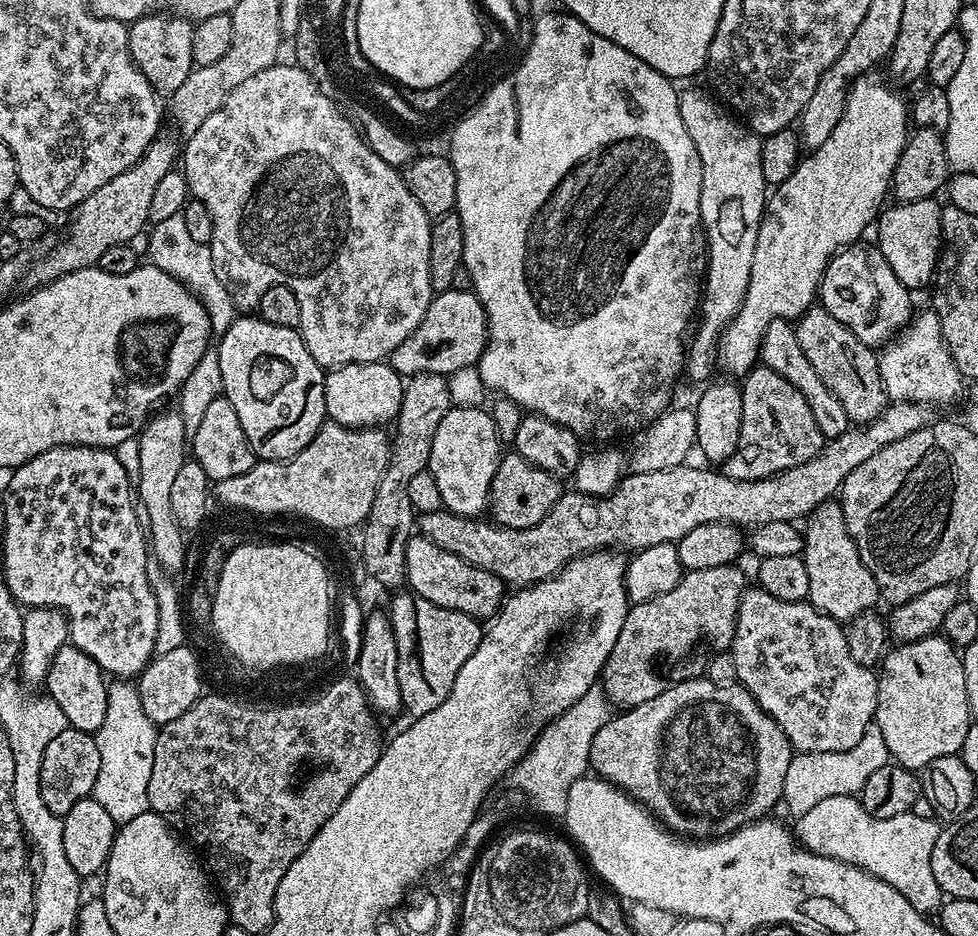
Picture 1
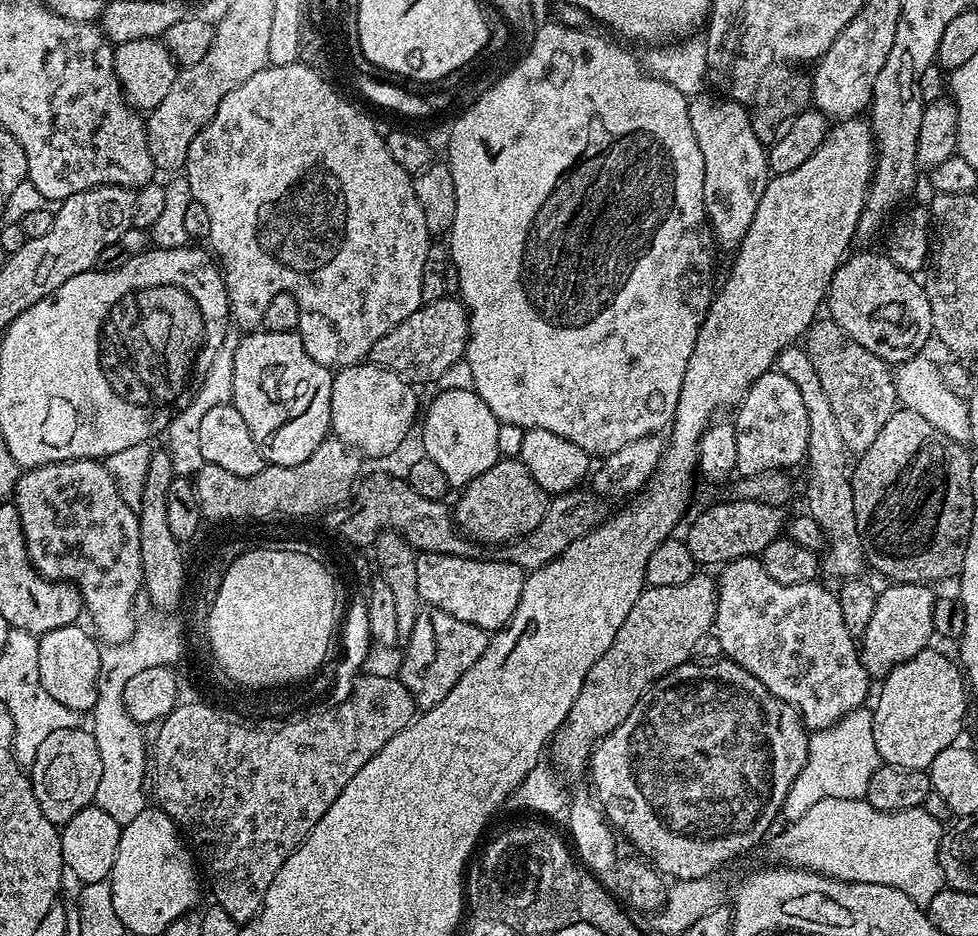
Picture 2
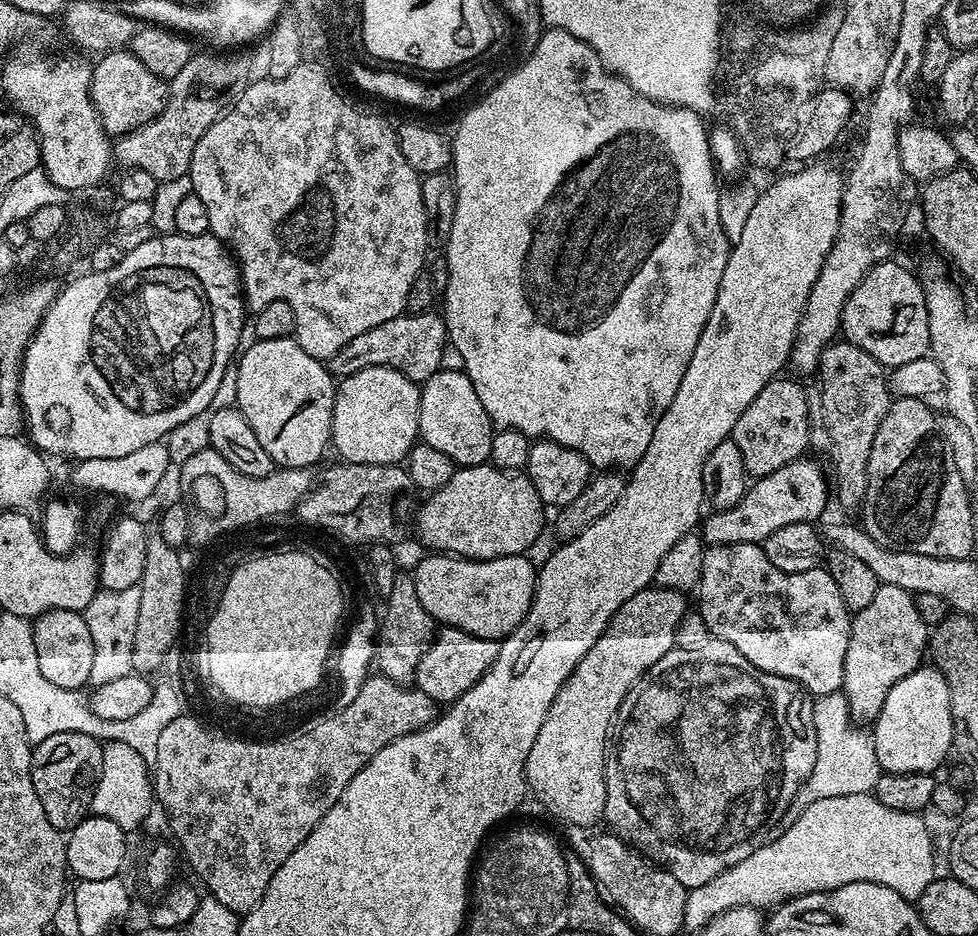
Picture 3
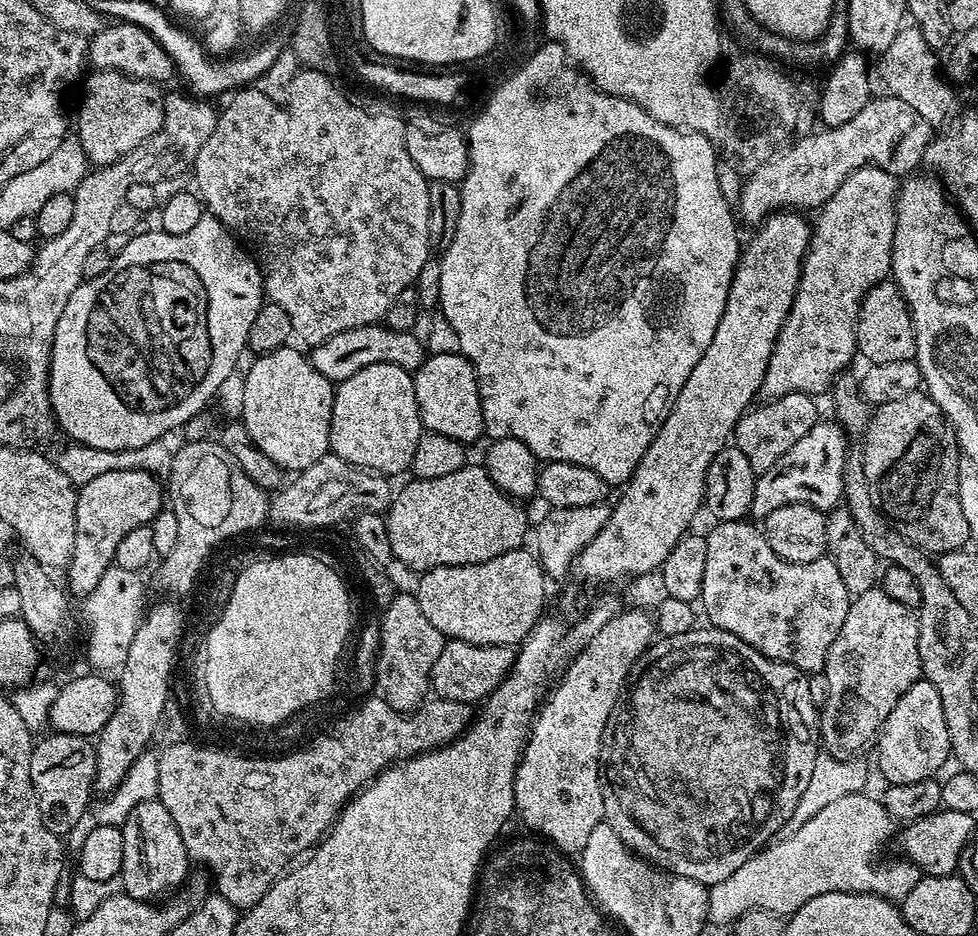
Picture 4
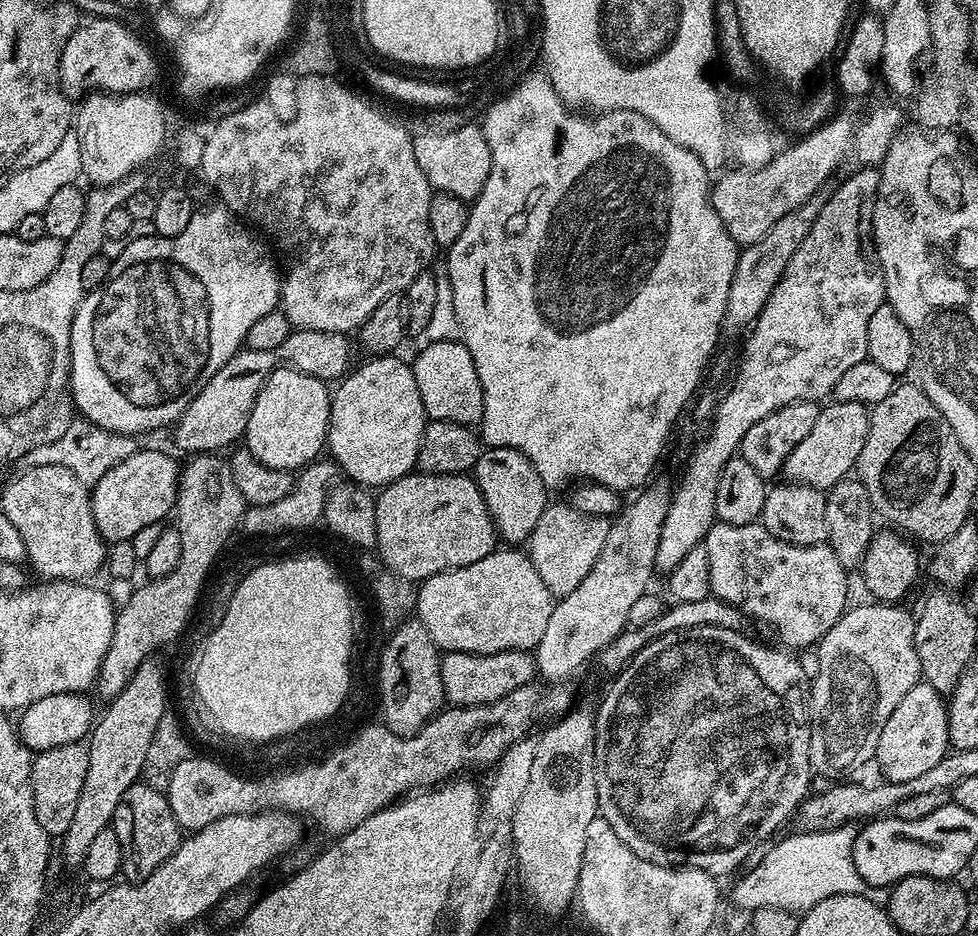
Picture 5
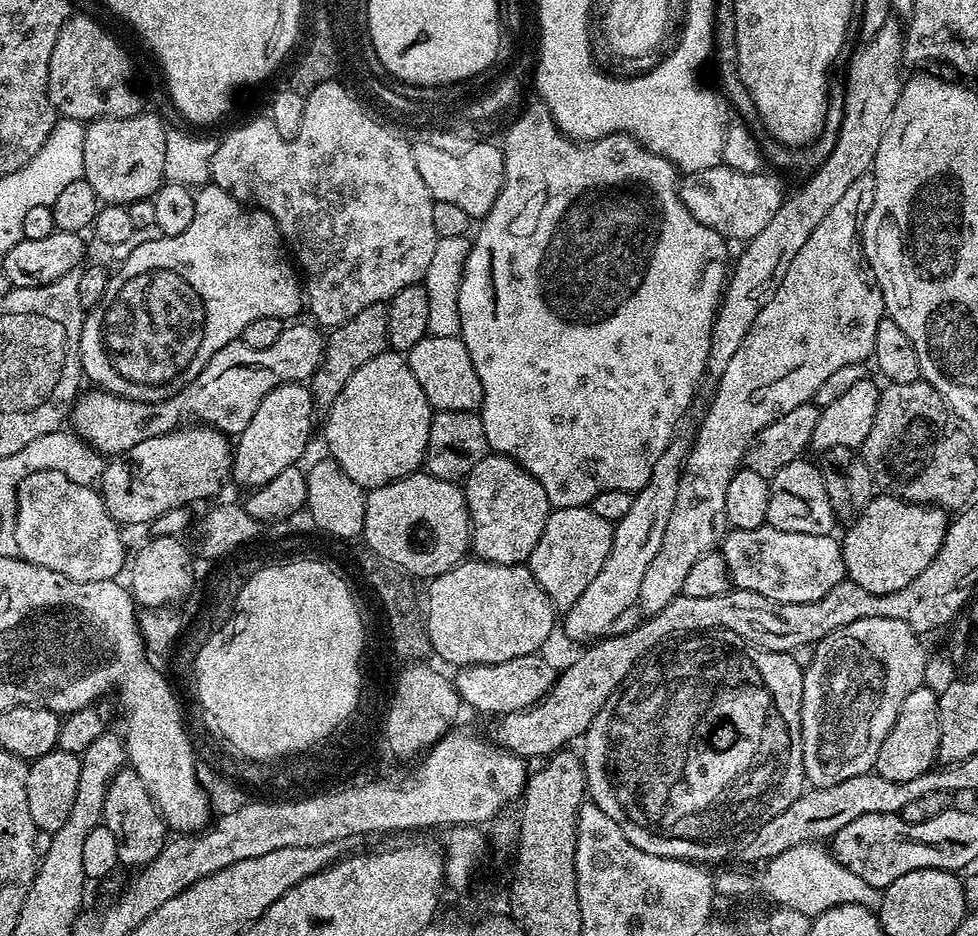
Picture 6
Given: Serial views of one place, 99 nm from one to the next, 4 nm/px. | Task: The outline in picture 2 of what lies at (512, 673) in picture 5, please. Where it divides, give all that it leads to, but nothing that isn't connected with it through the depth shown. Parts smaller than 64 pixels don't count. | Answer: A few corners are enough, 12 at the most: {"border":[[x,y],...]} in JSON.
{"border":[[425,607],[398,679],[438,706],[482,658],[489,633]]}

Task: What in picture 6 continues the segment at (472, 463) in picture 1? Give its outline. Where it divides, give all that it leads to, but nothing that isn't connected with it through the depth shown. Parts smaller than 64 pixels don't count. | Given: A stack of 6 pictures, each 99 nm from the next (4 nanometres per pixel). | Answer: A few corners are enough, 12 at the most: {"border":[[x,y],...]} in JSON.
{"border":[[424,336],[406,355],[433,410],[484,400],[459,336]]}

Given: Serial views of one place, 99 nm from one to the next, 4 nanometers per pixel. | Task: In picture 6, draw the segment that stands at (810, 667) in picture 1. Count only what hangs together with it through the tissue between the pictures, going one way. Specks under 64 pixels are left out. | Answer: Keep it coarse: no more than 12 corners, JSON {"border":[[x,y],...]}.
{"border":[[765,522],[725,531],[732,588],[818,602],[846,578],[841,541]]}

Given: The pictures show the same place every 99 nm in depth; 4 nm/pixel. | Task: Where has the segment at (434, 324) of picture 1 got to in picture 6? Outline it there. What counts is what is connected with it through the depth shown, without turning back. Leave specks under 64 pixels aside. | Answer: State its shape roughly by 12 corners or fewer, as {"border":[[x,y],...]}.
{"border":[[325,333],[222,346],[156,404],[77,395],[71,427],[108,458],[199,422],[239,437],[270,390],[311,381]]}

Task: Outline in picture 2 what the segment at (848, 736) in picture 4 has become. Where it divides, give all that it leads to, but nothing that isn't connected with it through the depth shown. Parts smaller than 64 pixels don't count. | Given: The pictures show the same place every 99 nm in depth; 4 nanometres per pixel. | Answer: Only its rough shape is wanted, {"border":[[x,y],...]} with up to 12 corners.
{"border":[[889,583],[858,640],[872,678],[934,640],[937,593]]}

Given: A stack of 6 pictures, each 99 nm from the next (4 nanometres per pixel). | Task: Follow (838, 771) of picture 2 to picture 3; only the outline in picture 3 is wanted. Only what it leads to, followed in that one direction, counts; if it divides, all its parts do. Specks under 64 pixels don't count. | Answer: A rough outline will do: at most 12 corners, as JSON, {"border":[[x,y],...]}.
{"border":[[843,691],[813,699],[818,754],[781,829],[821,798],[871,793],[882,775]]}

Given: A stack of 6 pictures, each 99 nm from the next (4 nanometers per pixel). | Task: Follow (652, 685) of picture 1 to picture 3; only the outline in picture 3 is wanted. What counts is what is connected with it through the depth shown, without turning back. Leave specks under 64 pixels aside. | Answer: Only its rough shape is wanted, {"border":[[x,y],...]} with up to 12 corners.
{"border":[[649,586],[566,678],[527,791],[588,828],[606,806],[608,731],[677,647],[685,593]]}

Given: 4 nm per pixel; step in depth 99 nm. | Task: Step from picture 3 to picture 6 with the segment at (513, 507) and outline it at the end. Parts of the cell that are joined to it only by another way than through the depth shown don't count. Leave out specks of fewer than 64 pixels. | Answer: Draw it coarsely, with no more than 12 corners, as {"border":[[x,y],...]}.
{"border":[[421,470],[371,489],[368,540],[441,576],[469,555],[464,489]]}

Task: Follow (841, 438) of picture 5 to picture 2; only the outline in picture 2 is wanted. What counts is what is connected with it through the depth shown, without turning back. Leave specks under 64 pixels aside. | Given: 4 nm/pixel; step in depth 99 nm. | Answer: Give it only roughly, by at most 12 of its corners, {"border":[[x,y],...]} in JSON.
{"border":[[731,498],[696,516],[697,565],[759,557],[781,535],[775,504]]}

